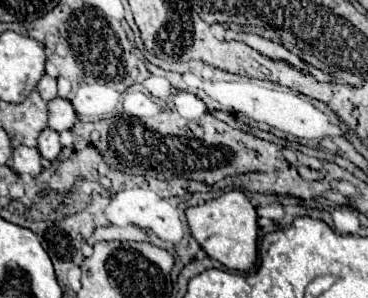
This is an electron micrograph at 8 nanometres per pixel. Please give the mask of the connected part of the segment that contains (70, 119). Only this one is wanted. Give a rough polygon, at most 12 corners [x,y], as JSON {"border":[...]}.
{"border":[[69,100],[49,102],[49,126],[57,132],[69,130],[77,114]]}

